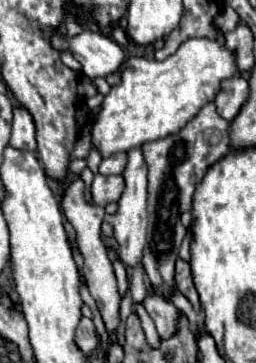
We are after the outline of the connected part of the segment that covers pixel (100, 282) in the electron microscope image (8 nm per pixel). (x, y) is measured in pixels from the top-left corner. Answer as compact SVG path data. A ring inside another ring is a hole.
M74 180L66 192L64 192L64 200L62 200L62 208L64 214L68 218L68 222L74 226L76 230L76 240L78 240L78 248L84 256L84 276L88 282L88 288L98 304L98 310L102 314L102 320L106 324L106 330L112 334L114 330L118 330L120 326L120 292L116 288L116 276L112 270L112 262L106 254L106 248L100 240L100 228L102 228L102 218L105 216L105 209L98 206L90 206L88 200L84 198L84 182L82 180Z

